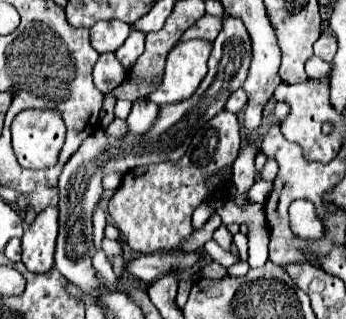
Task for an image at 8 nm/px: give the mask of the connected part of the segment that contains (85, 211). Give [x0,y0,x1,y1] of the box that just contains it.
[55,18,251,300]

